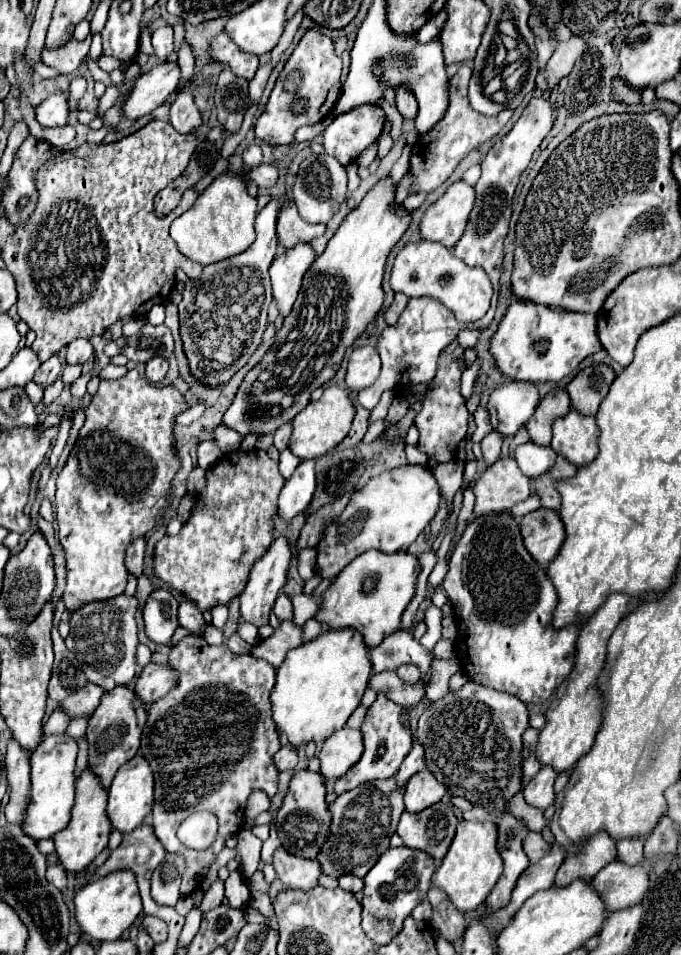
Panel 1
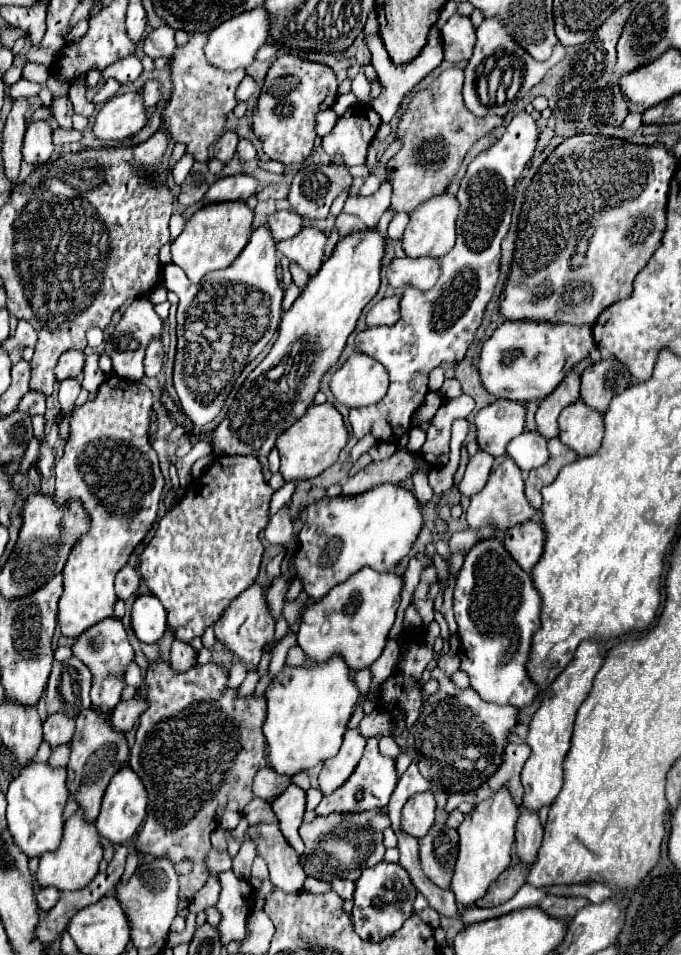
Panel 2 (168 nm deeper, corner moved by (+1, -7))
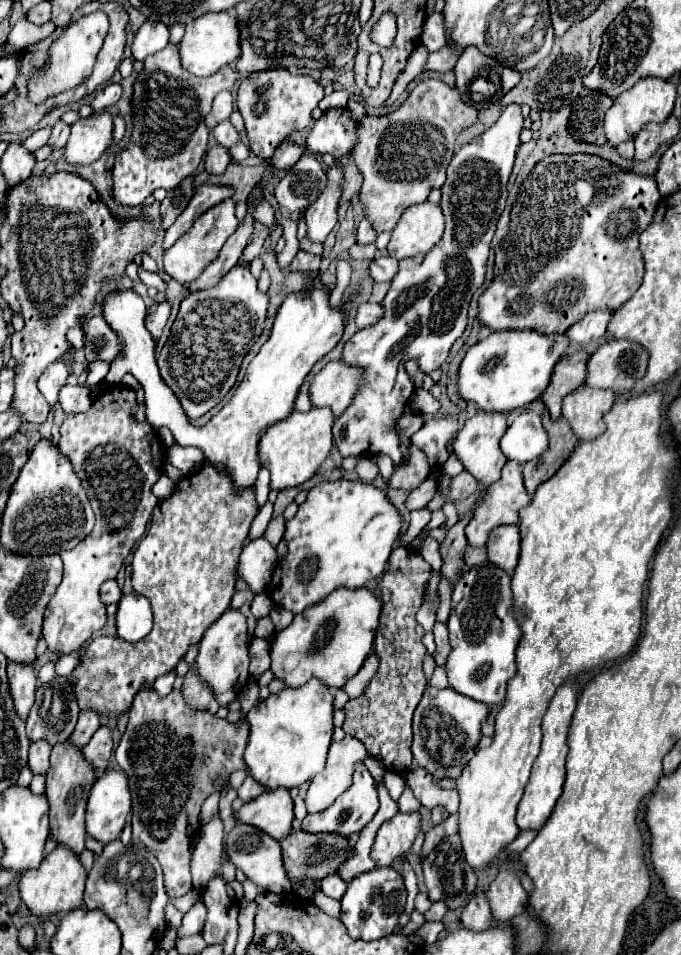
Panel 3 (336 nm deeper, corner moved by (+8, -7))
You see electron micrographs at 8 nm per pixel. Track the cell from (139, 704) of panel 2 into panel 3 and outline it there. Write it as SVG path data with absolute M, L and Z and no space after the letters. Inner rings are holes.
M100 727L90 743L82 749L82 755L96 769L96 777L100 777L106 771L112 755L112 731L108 727Z

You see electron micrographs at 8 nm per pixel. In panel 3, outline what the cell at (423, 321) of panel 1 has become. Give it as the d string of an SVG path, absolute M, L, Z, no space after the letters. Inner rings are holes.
M508 105L492 127L470 143L464 143L452 157L440 199L440 209L446 217L444 237L432 251L400 261L400 269L382 301L382 319L352 335L344 345L342 359L350 367L360 367L364 379L350 407L334 423L334 443L342 457L384 453L394 465L400 465L400 441L392 423L404 413L414 393L414 383L404 363L408 359L418 359L422 371L440 369L452 343L466 329L468 303L484 281L490 241L496 231L498 215L504 211L506 185L520 147L522 121L520 105ZM350 423L358 427L360 437L346 437Z

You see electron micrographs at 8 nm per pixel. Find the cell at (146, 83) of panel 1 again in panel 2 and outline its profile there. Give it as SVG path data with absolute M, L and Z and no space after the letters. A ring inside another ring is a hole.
M141 89L111 97L95 119L95 135L103 141L123 141L147 125L147 107Z

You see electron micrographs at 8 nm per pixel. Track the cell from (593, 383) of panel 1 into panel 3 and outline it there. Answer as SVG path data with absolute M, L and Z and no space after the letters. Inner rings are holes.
M604 341L588 361L586 383L598 389L612 389L614 393L630 391L634 383L644 377L648 365L648 351L636 341Z

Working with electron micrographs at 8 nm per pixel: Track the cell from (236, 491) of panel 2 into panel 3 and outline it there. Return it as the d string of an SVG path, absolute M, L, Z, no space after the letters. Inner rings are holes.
M202 463L198 471L184 475L176 483L174 493L168 499L158 501L152 513L150 531L140 539L132 559L132 587L136 593L150 599L154 611L154 627L148 637L138 643L128 643L120 637L96 637L90 641L86 655L68 675L68 683L72 685L82 711L92 709L98 715L120 717L130 709L136 693L142 687L152 687L158 675L164 675L178 665L190 645L200 643L204 631L230 607L238 557L256 513L258 505L254 499L254 489L248 487L242 493L236 493L228 475L218 473L210 463Z

